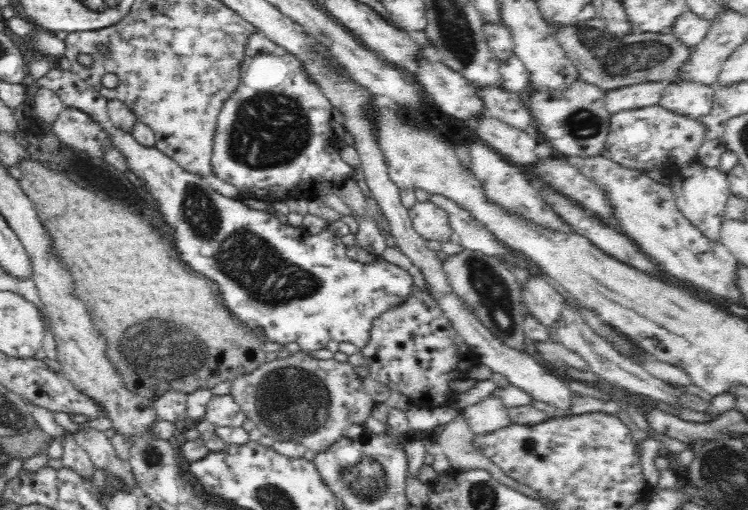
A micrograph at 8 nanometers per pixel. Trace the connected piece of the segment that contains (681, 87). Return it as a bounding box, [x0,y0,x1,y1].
[660,79,716,118]

